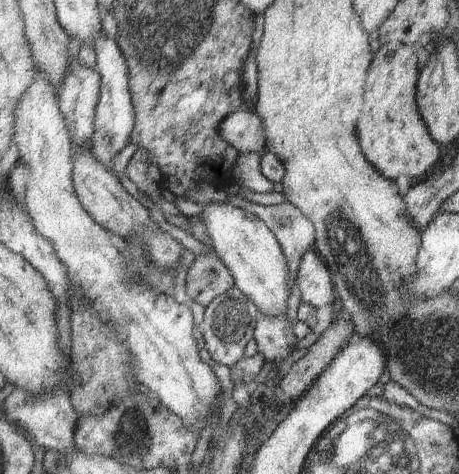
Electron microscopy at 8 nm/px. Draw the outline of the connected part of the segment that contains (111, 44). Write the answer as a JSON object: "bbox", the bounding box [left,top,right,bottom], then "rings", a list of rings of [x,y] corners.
{"bbox":[93,31,136,170],"rings":[[[104,31],[93,38],[94,50],[96,51],[95,69],[102,75],[102,90],[99,96],[97,113],[95,114],[95,134],[93,134],[93,150],[97,160],[107,168],[113,170],[113,160],[117,154],[123,152],[131,143],[131,134],[136,124],[134,105],[130,92],[130,75],[127,62],[119,49],[117,40],[107,36]]]}

